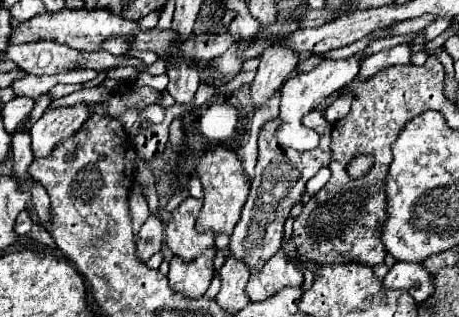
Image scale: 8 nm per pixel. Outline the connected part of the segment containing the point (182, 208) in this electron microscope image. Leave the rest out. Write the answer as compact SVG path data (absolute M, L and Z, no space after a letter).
M186 198L166 222L166 244L176 256L184 258L186 262L196 258L204 248L214 246L214 234L198 232L194 226L200 206L202 200Z

